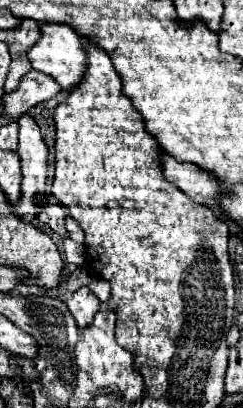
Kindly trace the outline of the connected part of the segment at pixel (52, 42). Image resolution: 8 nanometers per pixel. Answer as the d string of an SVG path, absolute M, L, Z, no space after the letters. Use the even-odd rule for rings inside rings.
M41 25L41 39L29 49L29 61L35 71L53 77L65 91L75 89L87 71L87 53L83 51L81 39L67 25Z

